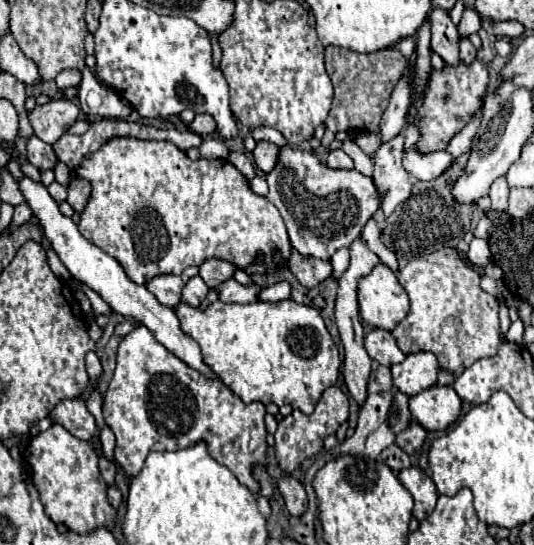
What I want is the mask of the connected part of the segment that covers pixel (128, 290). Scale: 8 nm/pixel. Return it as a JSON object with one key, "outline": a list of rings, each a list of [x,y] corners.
{"outline":[[[21,177],[19,179],[19,191],[23,193],[25,201],[29,203],[29,207],[33,209],[33,215],[41,221],[43,225],[43,231],[45,231],[45,237],[47,241],[51,243],[51,247],[55,249],[55,253],[59,255],[59,259],[63,261],[63,265],[71,271],[73,279],[77,281],[83,281],[87,287],[91,287],[105,303],[109,303],[109,307],[123,315],[123,317],[133,317],[135,321],[143,323],[147,329],[153,331],[155,339],[165,345],[173,355],[177,355],[181,361],[185,361],[189,367],[197,369],[199,373],[203,373],[205,377],[217,377],[201,359],[201,349],[199,345],[187,337],[181,329],[179,329],[179,319],[175,315],[173,309],[161,305],[153,293],[149,293],[145,289],[145,285],[137,285],[133,281],[127,279],[123,267],[113,259],[109,257],[107,253],[103,253],[99,247],[95,247],[93,243],[89,243],[79,231],[77,231],[77,225],[65,217],[61,211],[59,211],[59,205],[53,201],[53,197],[49,195],[49,191],[45,189],[43,183],[39,181],[33,181],[29,177]]]}

